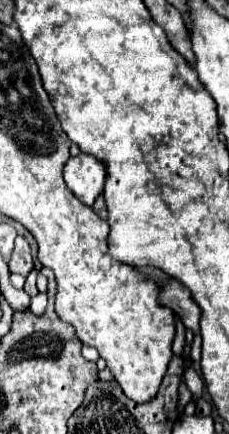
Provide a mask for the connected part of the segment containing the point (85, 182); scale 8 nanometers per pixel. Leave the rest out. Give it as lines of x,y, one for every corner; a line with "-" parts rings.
88,154
72,156
64,166
64,182
78,200
92,206
106,182
106,164

